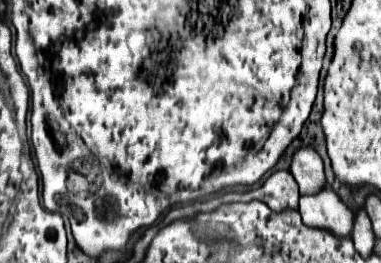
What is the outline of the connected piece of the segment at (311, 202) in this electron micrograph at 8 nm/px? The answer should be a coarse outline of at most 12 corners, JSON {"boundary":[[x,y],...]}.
{"boundary":[[326,187],[300,197],[308,227],[350,237],[352,211]]}

